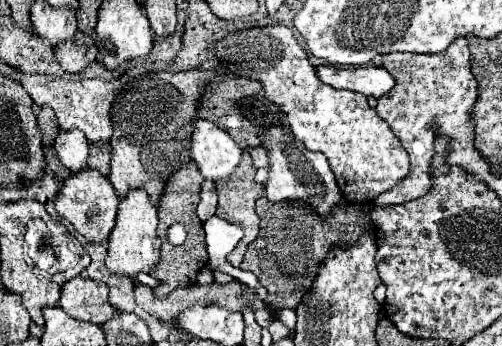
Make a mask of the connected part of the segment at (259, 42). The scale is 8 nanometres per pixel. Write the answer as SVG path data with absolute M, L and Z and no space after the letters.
M264 26L264 28L248 28L238 30L226 40L220 40L212 46L212 54L220 60L220 72L232 76L244 76L248 80L256 80L264 88L264 96L280 108L280 112L288 118L288 124L294 136L304 142L306 148L322 152L336 176L338 188L342 190L344 198L350 204L366 204L368 200L376 198L380 192L396 186L408 174L408 154L396 142L388 124L378 116L374 108L368 106L366 96L350 90L334 90L328 84L322 84L316 76L314 66L308 62L306 52L296 42L294 34L286 26Z

